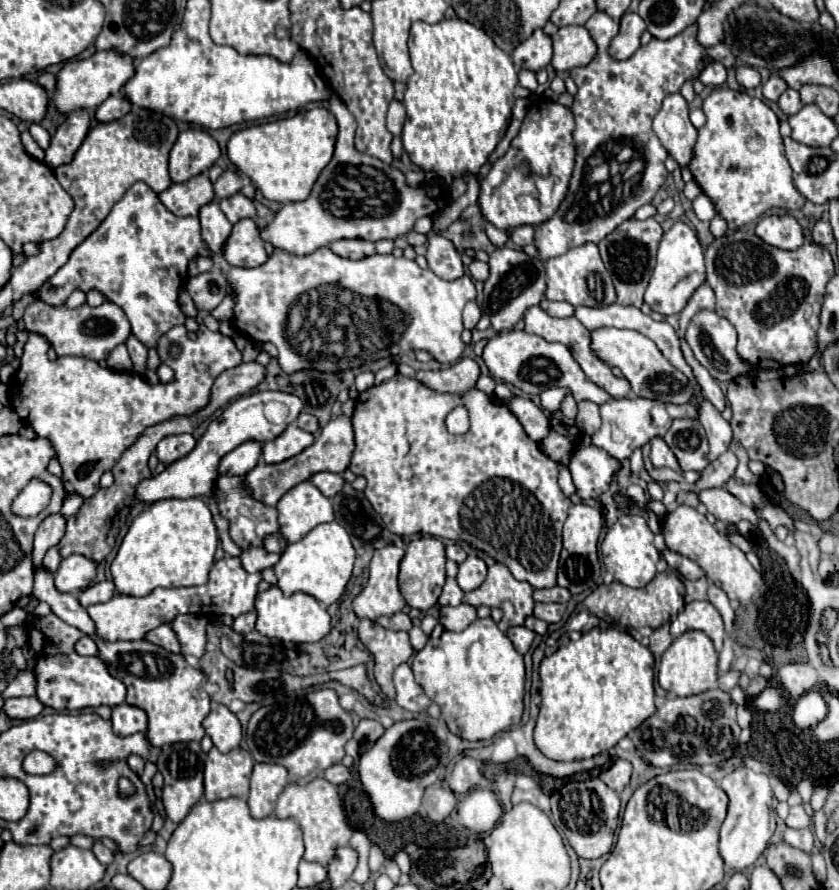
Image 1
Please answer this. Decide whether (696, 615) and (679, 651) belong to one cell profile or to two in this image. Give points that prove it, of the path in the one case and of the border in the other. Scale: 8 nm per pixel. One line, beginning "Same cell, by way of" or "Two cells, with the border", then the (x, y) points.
Two cells, with the border (674, 639), (683, 635), (685, 633), (684, 630), (703, 631), (703, 633), (706, 633), (711, 638), (718, 652)

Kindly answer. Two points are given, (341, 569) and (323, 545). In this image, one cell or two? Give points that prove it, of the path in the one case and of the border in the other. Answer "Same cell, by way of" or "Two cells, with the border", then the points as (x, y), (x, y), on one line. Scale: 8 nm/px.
Same cell, by way of (332, 557)

